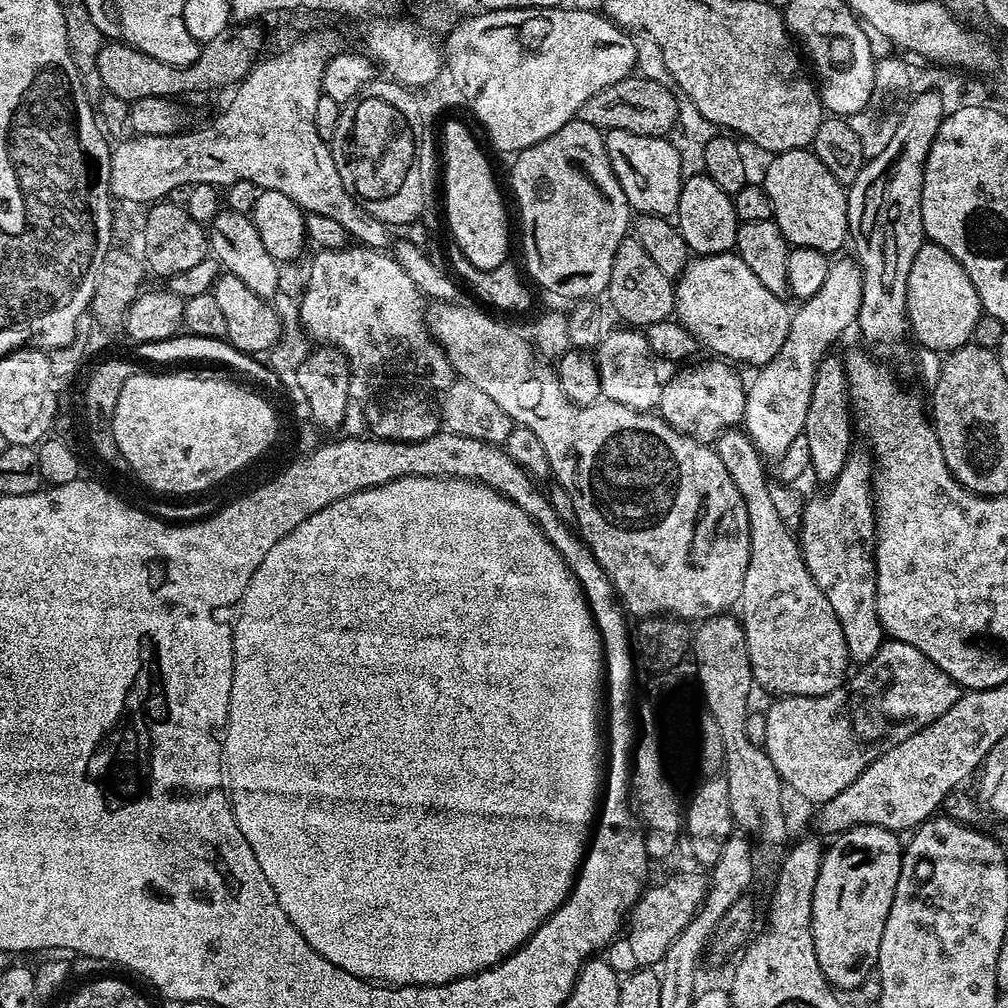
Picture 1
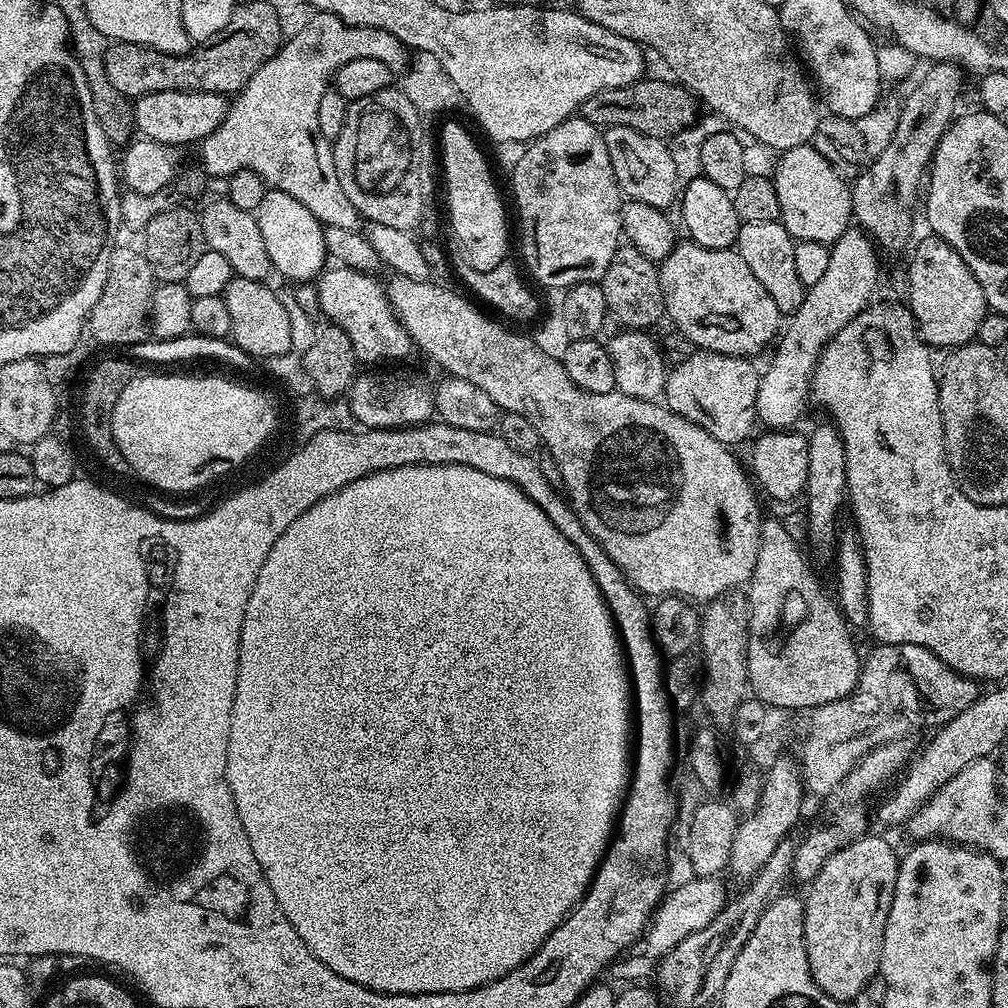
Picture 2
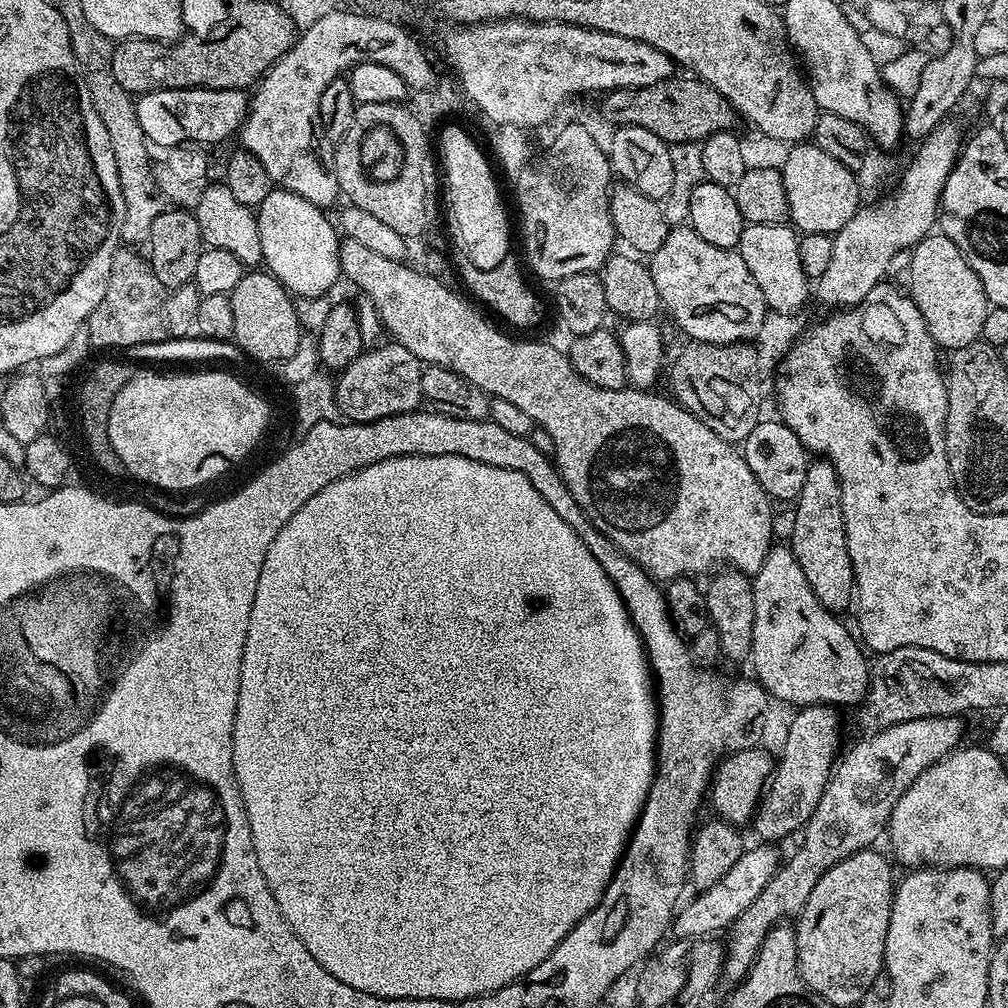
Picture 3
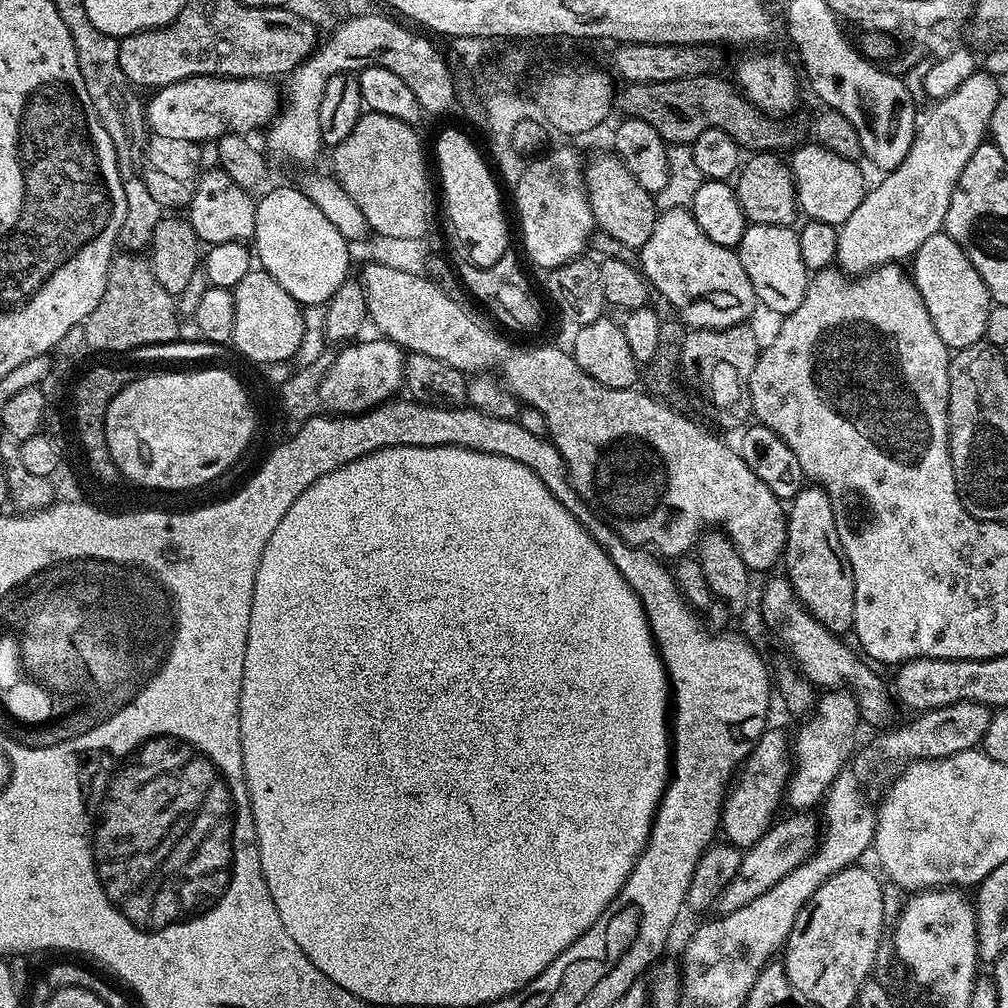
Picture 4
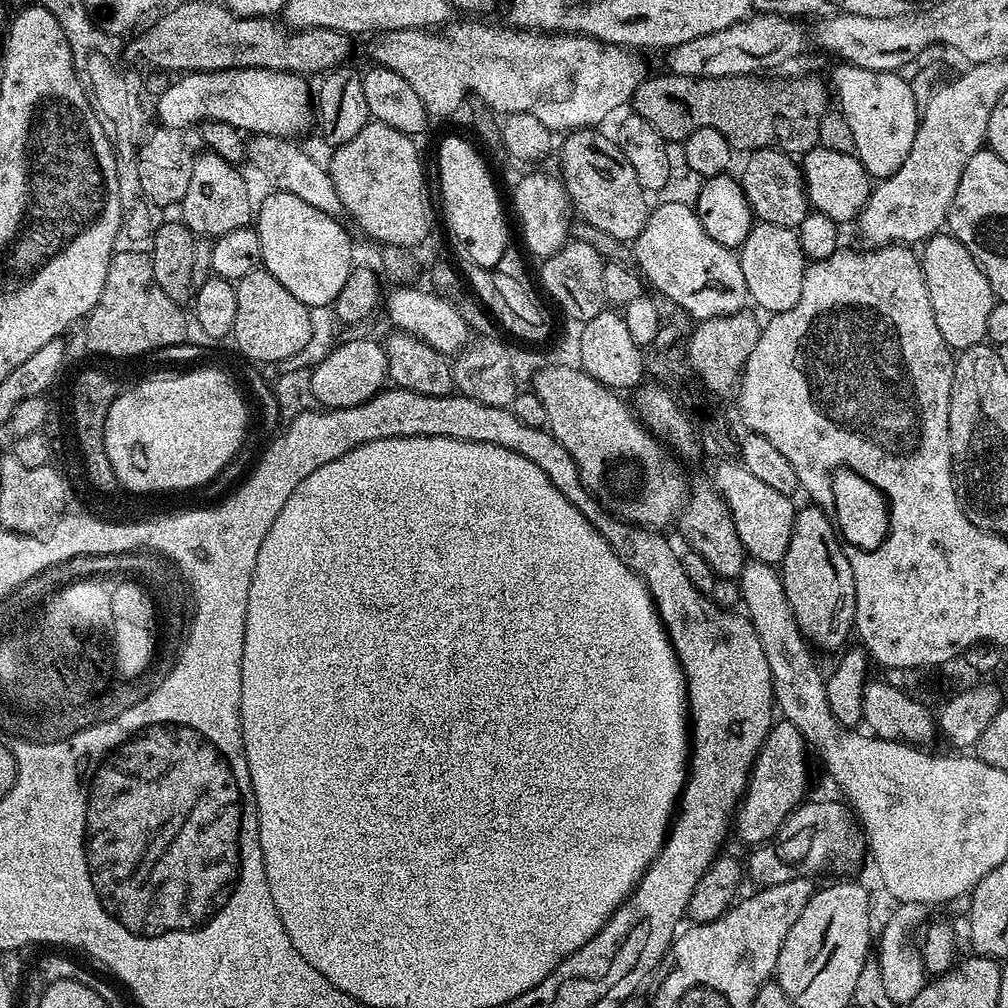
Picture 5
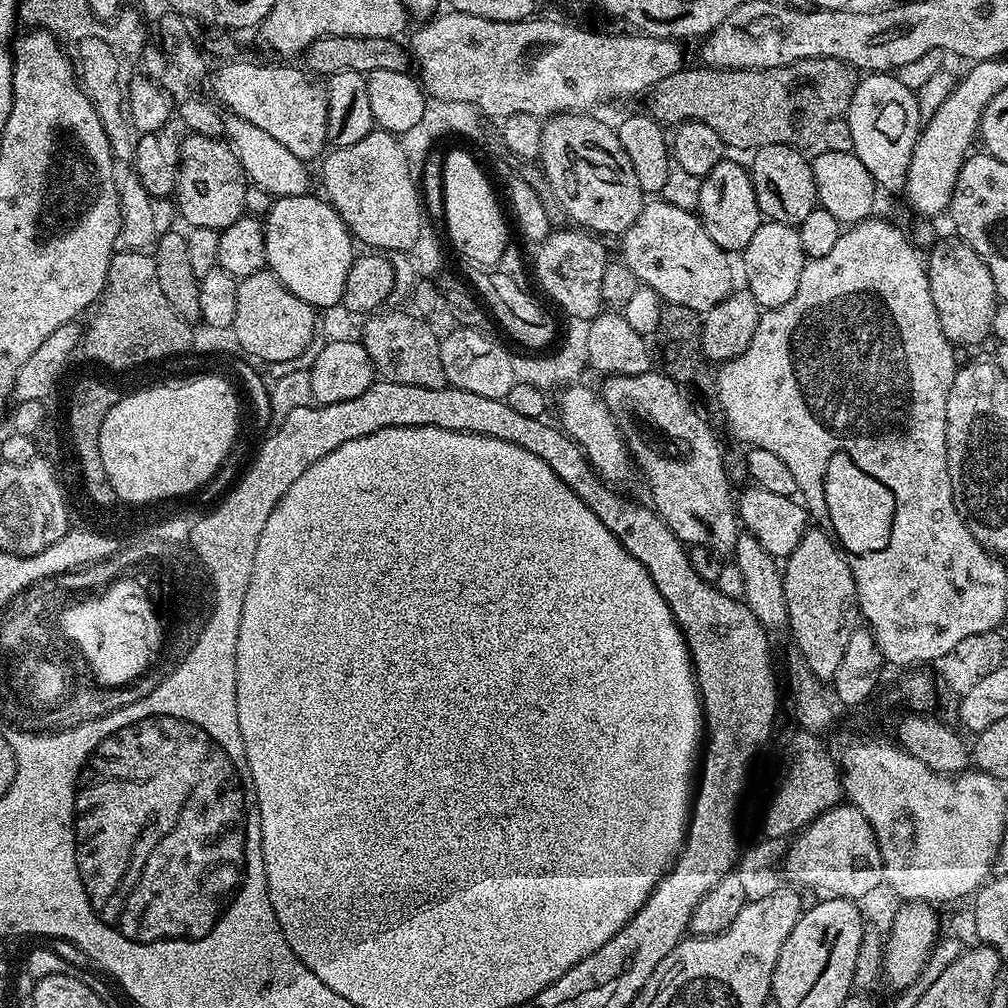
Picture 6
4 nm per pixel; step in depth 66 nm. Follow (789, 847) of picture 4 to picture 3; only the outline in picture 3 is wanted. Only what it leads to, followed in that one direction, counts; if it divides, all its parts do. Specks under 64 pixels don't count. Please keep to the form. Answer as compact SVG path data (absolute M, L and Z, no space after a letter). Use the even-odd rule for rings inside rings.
M760 842L757 845L757 848L749 847L745 850L738 858L738 862L734 862L734 866L730 866L727 874L723 878L718 878L718 882L714 882L714 886L710 886L705 892L696 892L688 905L685 903L677 911L674 917L674 932L677 937L715 937L717 935L715 932L722 931L721 933L723 933L725 930L731 929L732 925L736 923L736 919L742 914L742 910L746 910L746 906L750 906L750 902L754 902L754 898L758 898L758 894L770 882L776 869L780 867L782 855L780 856L779 850L776 849L779 847L773 846L771 843Z

